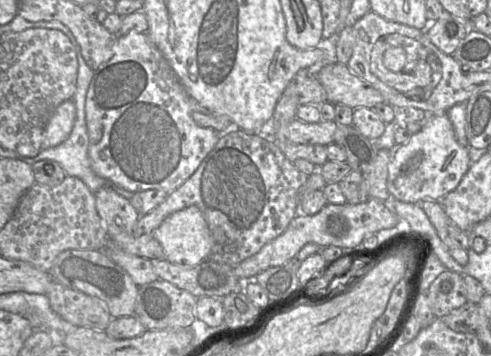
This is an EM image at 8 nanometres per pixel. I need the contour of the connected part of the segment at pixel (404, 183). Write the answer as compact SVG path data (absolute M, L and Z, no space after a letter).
M446 113L427 116L421 130L412 134L410 140L397 146L388 164L387 189L392 200L406 203L422 203L426 200L441 201L448 193L456 189L471 165L470 153L456 139L453 126Z

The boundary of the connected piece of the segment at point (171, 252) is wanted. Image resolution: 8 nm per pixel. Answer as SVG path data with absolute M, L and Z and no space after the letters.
M196 206L167 216L153 231L164 258L180 266L195 266L209 258L213 236L205 217Z

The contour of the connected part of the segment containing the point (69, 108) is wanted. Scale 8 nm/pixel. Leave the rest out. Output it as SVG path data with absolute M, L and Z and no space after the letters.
M73 99L62 102L50 117L42 142L42 150L54 147L65 141L73 128L76 108Z

